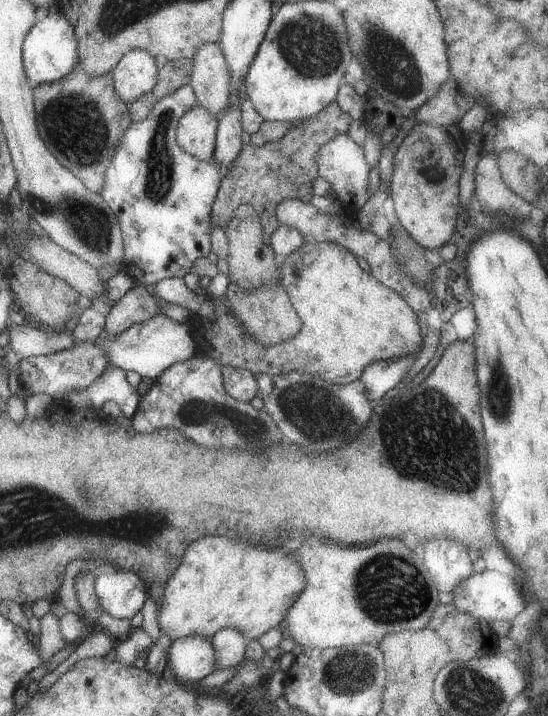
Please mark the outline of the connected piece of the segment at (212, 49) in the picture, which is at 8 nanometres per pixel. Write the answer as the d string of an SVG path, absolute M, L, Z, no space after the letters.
M218 43L197 46L188 84L198 104L217 118L227 110L231 98L227 62Z

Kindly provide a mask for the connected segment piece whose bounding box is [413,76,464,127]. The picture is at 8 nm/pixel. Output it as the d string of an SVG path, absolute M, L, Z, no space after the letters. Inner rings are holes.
M450 76L433 98L429 98L413 112L414 122L440 127L458 124L464 115L464 112L455 104L455 94L458 92L458 85Z

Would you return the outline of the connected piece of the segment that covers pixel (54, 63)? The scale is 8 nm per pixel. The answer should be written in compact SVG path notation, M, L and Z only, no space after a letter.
M51 4L47 10L47 15L31 26L22 42L22 62L25 76L29 82L35 82L37 85L57 82L67 76L73 66L78 65L75 27L69 24L57 4Z

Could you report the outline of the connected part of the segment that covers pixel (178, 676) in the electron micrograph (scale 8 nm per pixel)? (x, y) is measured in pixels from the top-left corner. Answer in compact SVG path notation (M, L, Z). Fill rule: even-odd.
M204 636L175 639L167 648L167 663L177 682L197 682L215 670L213 646Z

